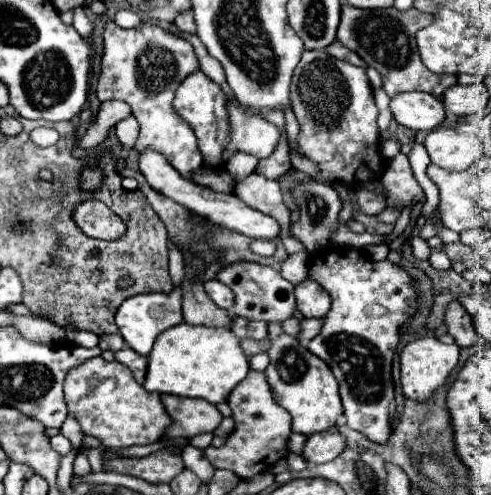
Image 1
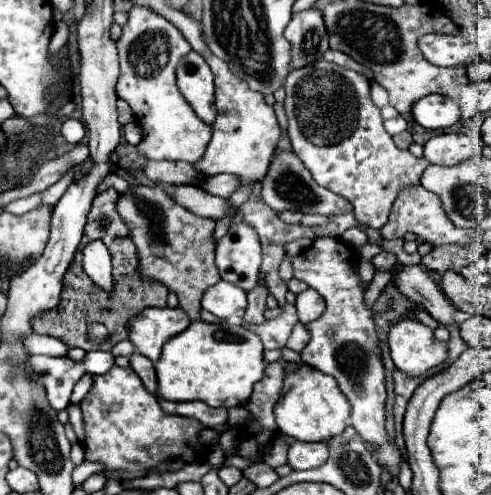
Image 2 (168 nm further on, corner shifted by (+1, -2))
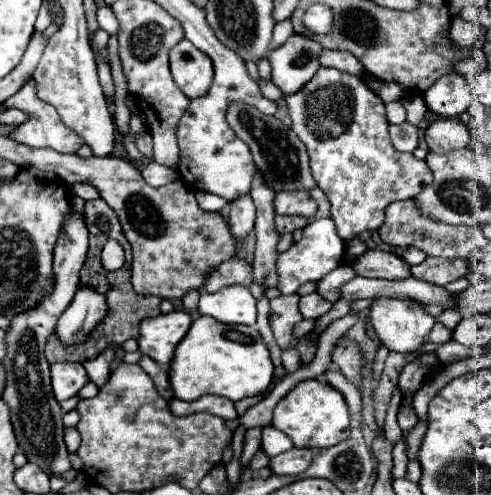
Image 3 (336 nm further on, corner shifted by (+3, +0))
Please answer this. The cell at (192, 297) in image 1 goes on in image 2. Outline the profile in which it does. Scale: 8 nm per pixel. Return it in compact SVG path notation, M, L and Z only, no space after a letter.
M138 185L128 193L120 195L118 205L120 217L130 227L132 239L136 241L140 253L140 273L164 283L180 299L180 307L188 313L192 321L200 321L200 299L202 289L220 281L216 263L214 263L214 243L212 233L216 223L212 219L196 217L184 207L176 205L162 189L156 185Z

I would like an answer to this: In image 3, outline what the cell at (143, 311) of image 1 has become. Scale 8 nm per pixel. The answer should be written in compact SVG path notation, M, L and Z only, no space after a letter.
M172 311L140 323L140 351L156 363L168 367L174 357L176 345L184 339L192 325L192 317L186 311Z

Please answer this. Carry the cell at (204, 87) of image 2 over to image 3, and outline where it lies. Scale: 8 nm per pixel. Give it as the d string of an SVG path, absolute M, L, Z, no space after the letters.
M182 39L170 49L170 71L174 83L190 99L208 91L212 83L212 59L196 49L188 39Z

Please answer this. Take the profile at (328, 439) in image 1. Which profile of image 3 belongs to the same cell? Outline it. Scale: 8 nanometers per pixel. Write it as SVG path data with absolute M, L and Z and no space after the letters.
M292 447L290 451L272 457L268 467L274 475L300 475L310 465L310 459L312 459L312 449Z

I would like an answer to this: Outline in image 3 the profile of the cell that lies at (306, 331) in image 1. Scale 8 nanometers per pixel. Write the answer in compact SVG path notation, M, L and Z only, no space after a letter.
M294 347L282 351L282 363L284 363L286 373L292 373L292 371L296 371L300 367L300 359L298 359L298 353L296 353Z

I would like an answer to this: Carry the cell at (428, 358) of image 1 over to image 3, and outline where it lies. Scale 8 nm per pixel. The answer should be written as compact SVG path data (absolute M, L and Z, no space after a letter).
M376 297L370 305L370 321L374 331L378 333L380 341L386 343L390 351L400 351L400 353L410 353L418 351L422 343L426 341L426 335L430 333L432 325L436 319L426 313L424 305L412 299L390 299L390 297Z

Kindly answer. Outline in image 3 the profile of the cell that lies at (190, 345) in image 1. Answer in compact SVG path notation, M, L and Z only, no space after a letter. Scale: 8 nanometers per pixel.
M202 315L192 321L190 331L178 343L168 373L176 399L194 401L202 395L220 395L230 401L240 401L266 393L272 383L272 371L270 351L262 343L256 327L224 325Z

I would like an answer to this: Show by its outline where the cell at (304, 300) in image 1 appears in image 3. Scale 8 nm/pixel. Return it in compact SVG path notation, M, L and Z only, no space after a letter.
M310 293L300 297L300 313L304 319L318 319L332 309L332 301L326 301L320 293Z

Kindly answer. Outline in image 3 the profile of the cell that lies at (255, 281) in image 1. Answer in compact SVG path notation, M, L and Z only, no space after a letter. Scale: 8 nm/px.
M248 193L230 201L228 223L230 223L230 231L236 239L246 237L246 233L250 233L254 229L254 219L256 219L254 217L254 203Z

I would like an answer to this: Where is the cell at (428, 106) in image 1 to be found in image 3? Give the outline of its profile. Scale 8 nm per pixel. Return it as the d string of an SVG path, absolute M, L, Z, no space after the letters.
M450 73L438 79L438 83L434 83L434 87L424 93L424 99L432 113L442 117L458 117L468 111L474 91L464 75Z

